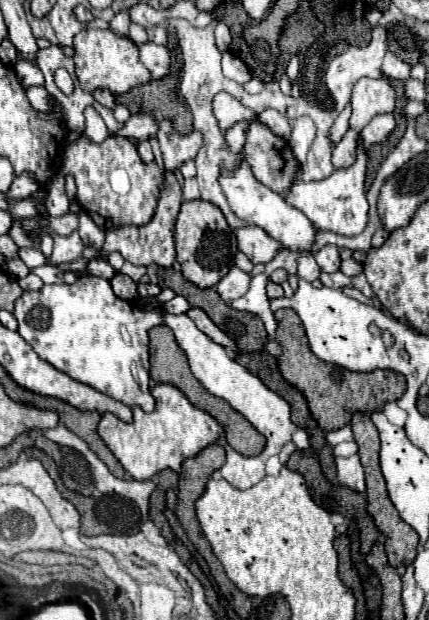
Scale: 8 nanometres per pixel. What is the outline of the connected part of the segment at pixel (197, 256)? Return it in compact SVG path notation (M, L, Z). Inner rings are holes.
M201 199L185 201L181 205L175 225L175 247L177 247L177 261L181 263L185 279L189 279L201 289L217 285L233 267L233 257L237 253L235 237L219 207Z

